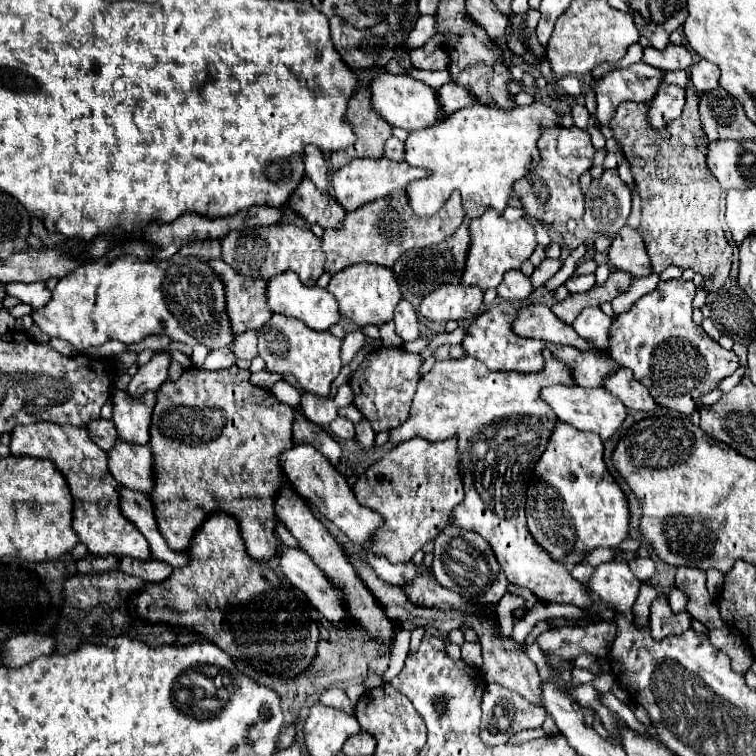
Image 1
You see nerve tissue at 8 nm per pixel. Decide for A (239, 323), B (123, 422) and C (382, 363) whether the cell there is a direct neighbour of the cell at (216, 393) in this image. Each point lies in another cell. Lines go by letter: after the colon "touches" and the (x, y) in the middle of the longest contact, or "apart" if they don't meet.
A: apart
B: touches (151, 417)
C: apart

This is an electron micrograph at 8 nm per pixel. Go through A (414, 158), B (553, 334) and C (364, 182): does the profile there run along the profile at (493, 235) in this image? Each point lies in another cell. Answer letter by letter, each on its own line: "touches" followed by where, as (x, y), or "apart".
A: touches (486, 210)
B: apart
C: apart

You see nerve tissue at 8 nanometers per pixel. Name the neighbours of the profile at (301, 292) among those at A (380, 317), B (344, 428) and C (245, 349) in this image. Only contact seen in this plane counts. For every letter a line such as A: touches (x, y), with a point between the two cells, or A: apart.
A: touches (335, 300)
B: apart
C: apart

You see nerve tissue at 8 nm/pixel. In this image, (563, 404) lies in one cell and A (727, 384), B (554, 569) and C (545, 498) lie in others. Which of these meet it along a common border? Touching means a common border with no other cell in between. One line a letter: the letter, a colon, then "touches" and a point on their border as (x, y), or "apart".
A: apart
B: touches (548, 403)
C: touches (581, 430)

